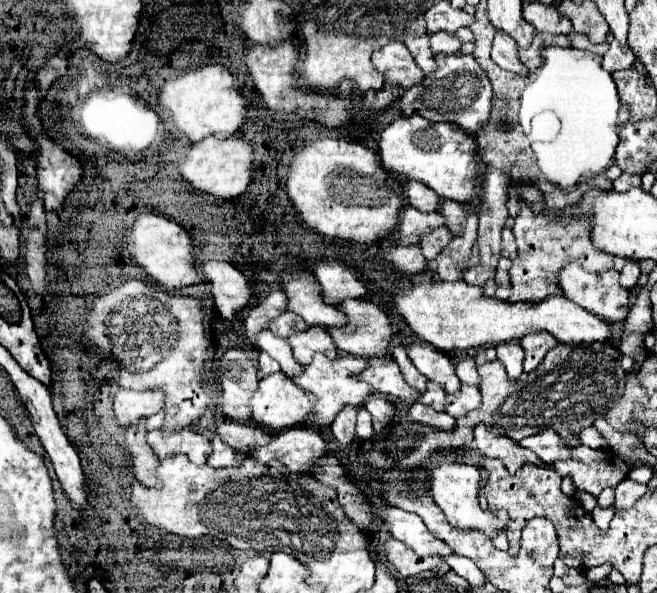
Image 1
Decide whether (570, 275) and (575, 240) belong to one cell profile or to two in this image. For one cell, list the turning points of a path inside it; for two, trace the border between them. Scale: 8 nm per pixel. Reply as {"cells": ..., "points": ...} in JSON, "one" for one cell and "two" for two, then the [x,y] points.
{"cells":"two","points":[[562,295],[558,277],[560,276],[561,268],[564,268],[568,263],[578,262],[585,270],[591,272],[604,272],[614,268]]}

